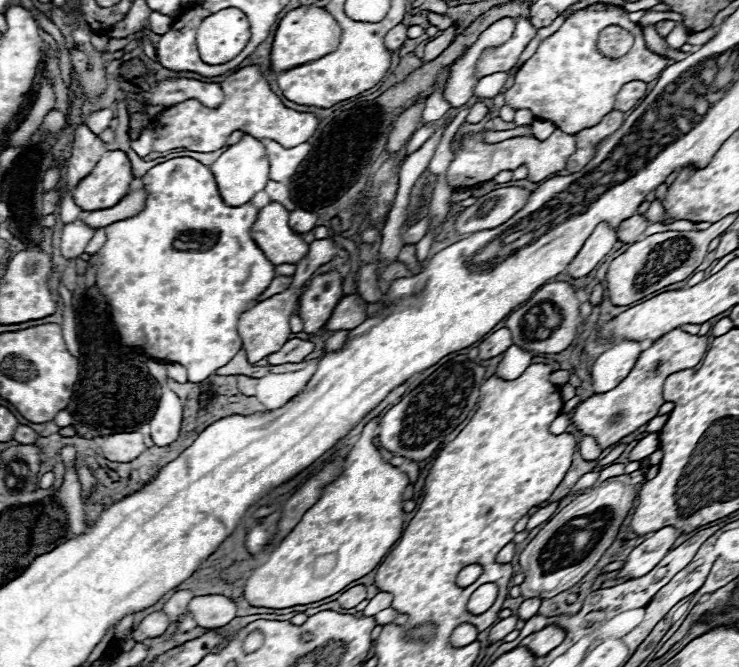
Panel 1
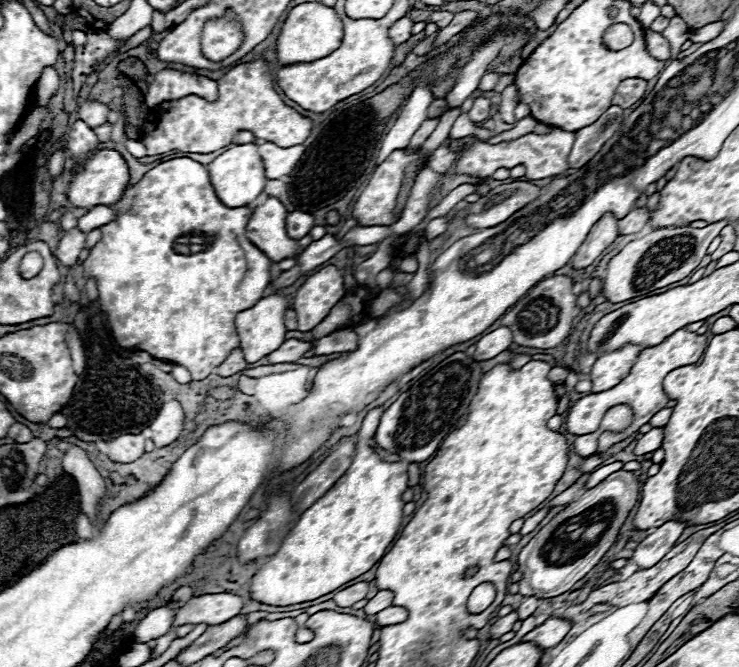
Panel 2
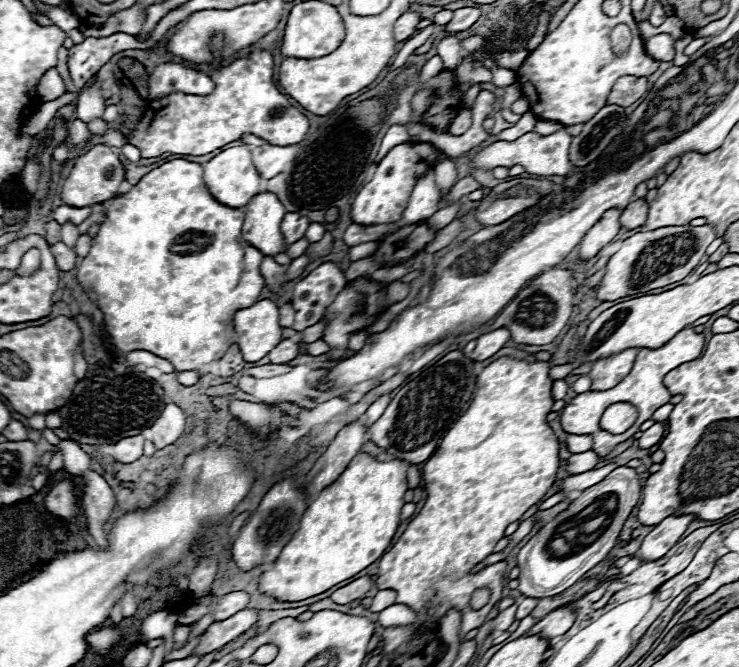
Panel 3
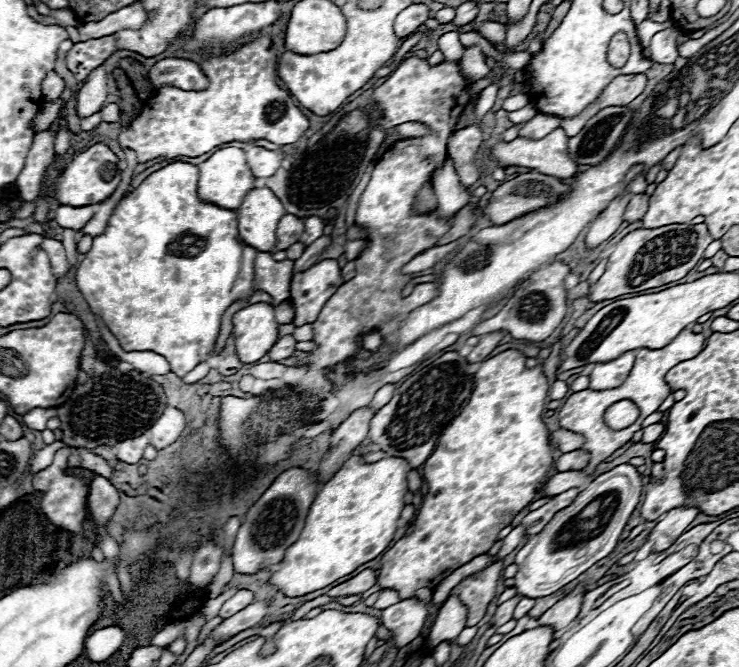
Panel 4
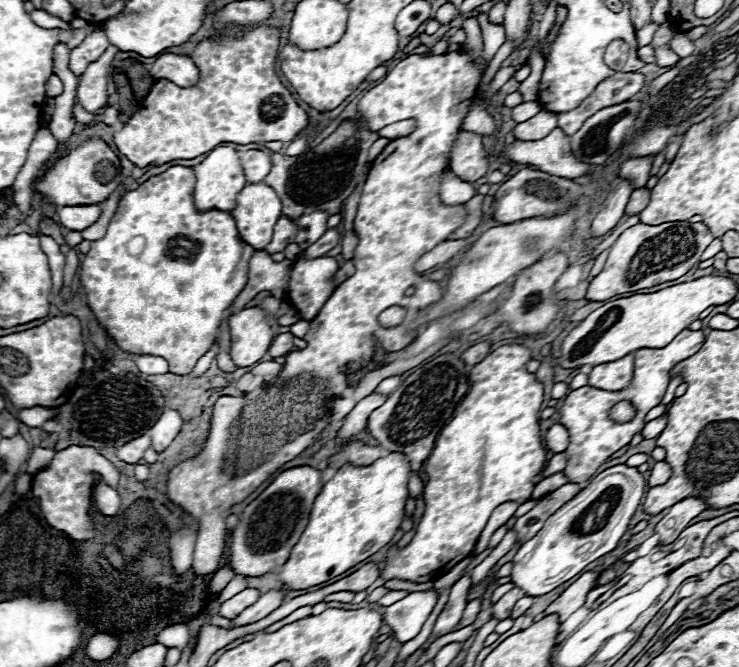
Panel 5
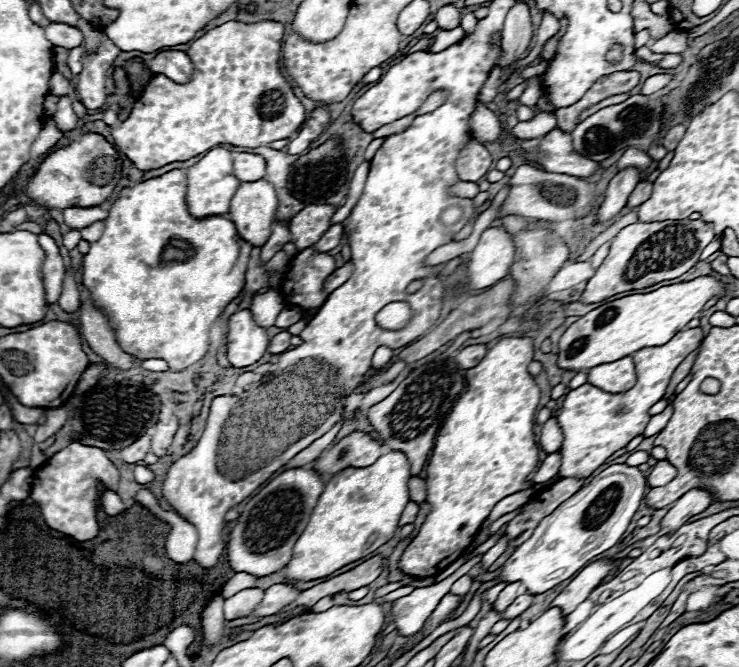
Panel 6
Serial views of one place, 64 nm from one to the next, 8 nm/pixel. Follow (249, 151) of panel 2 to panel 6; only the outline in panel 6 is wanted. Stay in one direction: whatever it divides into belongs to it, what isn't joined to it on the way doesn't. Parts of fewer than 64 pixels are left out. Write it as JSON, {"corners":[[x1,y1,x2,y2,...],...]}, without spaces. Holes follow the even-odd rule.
{"corners":[[212,148,198,164,194,164,192,168,188,168,188,194,186,194,186,202,188,202,188,210,192,216,196,218,204,218,204,216,218,216,218,214,226,214,230,210,230,200,236,192,236,188,242,182,234,176,234,158,232,158,232,150,228,148]]}

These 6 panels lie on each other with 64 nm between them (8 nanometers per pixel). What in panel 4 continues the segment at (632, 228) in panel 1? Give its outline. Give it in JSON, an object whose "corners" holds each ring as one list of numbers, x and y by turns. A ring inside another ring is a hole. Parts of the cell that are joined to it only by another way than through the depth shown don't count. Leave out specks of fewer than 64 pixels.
{"corners":[[636,194,624,212,624,222,632,224,632,222,640,222,644,218,644,212,648,210,648,196,646,194]]}

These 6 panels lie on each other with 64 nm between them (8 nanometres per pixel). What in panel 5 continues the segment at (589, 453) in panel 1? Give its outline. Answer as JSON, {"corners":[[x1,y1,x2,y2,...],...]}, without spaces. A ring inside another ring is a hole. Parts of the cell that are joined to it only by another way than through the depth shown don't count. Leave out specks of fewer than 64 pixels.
{"corners":[[554,424,554,426,546,432,544,440,546,440,548,450,552,450,552,452,558,454,558,452,564,452,564,450,568,448,568,444,570,444,570,434,568,434,568,430,566,430,562,424]]}

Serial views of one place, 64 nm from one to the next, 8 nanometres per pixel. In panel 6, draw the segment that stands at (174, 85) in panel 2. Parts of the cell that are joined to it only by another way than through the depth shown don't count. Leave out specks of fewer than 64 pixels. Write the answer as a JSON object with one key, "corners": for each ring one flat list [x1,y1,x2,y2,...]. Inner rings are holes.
{"corners":[[178,50,158,52,156,58,150,62,150,70,154,74,162,74,178,84,186,84,194,74,194,66,192,66,190,58]]}

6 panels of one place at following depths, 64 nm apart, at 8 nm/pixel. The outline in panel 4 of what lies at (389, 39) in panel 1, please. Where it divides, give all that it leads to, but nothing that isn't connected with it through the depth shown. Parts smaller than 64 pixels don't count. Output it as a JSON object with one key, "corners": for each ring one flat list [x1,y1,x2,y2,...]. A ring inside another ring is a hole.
{"corners":[[410,4,404,12,400,12,400,16,396,18,394,30,398,38,408,38,410,34,414,34,424,22,428,20,428,8,424,4]]}

